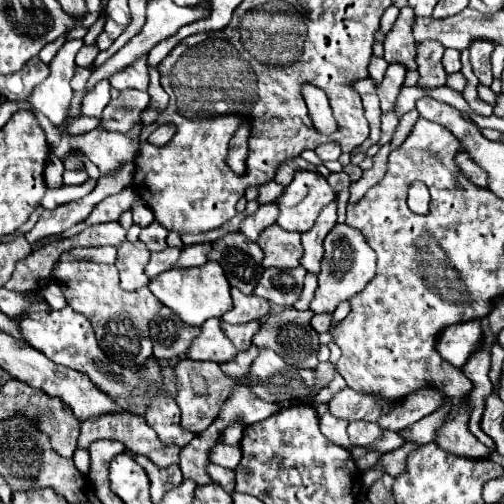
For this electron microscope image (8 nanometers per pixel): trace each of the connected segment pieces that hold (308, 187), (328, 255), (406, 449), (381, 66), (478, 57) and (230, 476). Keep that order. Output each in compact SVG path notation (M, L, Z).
M297 171L295 179L277 199L281 211L277 225L287 231L309 231L319 211L327 203L331 203L331 199L335 199L335 193L323 175L311 171Z
M337 223L333 231L325 237L325 255L321 261L319 287L311 301L311 311L333 313L337 303L347 301L359 291L363 291L363 287L375 277L375 263L377 263L375 251L363 239L363 233L357 231L355 227L349 227L347 223Z
M409 441L409 443L405 443L405 445L401 445L399 449L387 453L387 455L381 455L381 457L379 457L379 463L383 463L383 469L385 469L385 472L389 473L389 475L393 475L393 477L403 475L403 471L407 471L407 457L409 457L409 453L415 451L417 447L419 447L417 443Z
M373 57L371 63L369 63L369 77L379 85L381 79L383 79L383 75L385 75L385 69L387 69L387 67L389 67L389 63L387 63L385 59Z
M479 39L475 43L471 43L469 51L471 51L471 65L473 71L479 79L481 85L491 85L491 65L489 65L489 55L493 51L493 43L487 39Z
M209 463L209 467L207 467L207 473L209 473L209 477L211 477L211 481L215 481L215 483L219 483L225 491L233 491L233 485L235 485L235 473L233 471L229 471L229 469L223 469L223 467L219 467L219 465L213 465L213 463Z

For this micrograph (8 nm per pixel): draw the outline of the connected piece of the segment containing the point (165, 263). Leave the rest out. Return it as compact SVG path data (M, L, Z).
M167 247L167 249L159 251L159 253L153 253L151 259L149 259L149 263L147 263L147 267L145 267L147 277L153 279L155 275L159 275L163 271L173 269L175 263L177 263L177 259L181 257L181 253L183 253L183 247Z

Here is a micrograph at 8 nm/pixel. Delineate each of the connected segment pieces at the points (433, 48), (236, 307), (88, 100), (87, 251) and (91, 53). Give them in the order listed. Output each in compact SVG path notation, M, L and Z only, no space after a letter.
M427 41L427 43L419 43L417 45L417 65L419 65L419 83L417 87L423 89L435 89L445 85L447 81L447 73L441 65L441 57L443 57L445 47L441 43L435 41Z
M231 289L231 297L233 309L221 317L225 323L247 323L253 319L263 319L269 311L267 299L259 299L257 295L243 295L241 291Z
M101 81L95 85L95 89L91 89L81 105L79 105L79 111L81 115L89 115L89 117L101 117L101 111L103 107L109 103L109 81Z
M113 246L78 247L61 255L61 261L86 260L102 264L114 264L117 248Z
M83 45L81 47L81 51L79 51L79 55L77 55L77 59L75 59L75 63L79 65L79 67L85 67L85 69L89 69L91 65L93 65L93 61L95 61L95 57L97 57L97 53L99 53L99 49L95 47L95 45Z

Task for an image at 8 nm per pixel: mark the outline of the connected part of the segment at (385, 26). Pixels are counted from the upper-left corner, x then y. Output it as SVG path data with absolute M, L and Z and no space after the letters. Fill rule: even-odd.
M391 5L385 13L383 13L383 17L381 17L381 29L387 33L391 27L393 27L393 23L395 23L395 19L397 19L397 15L399 15L399 9L395 7L395 5Z

